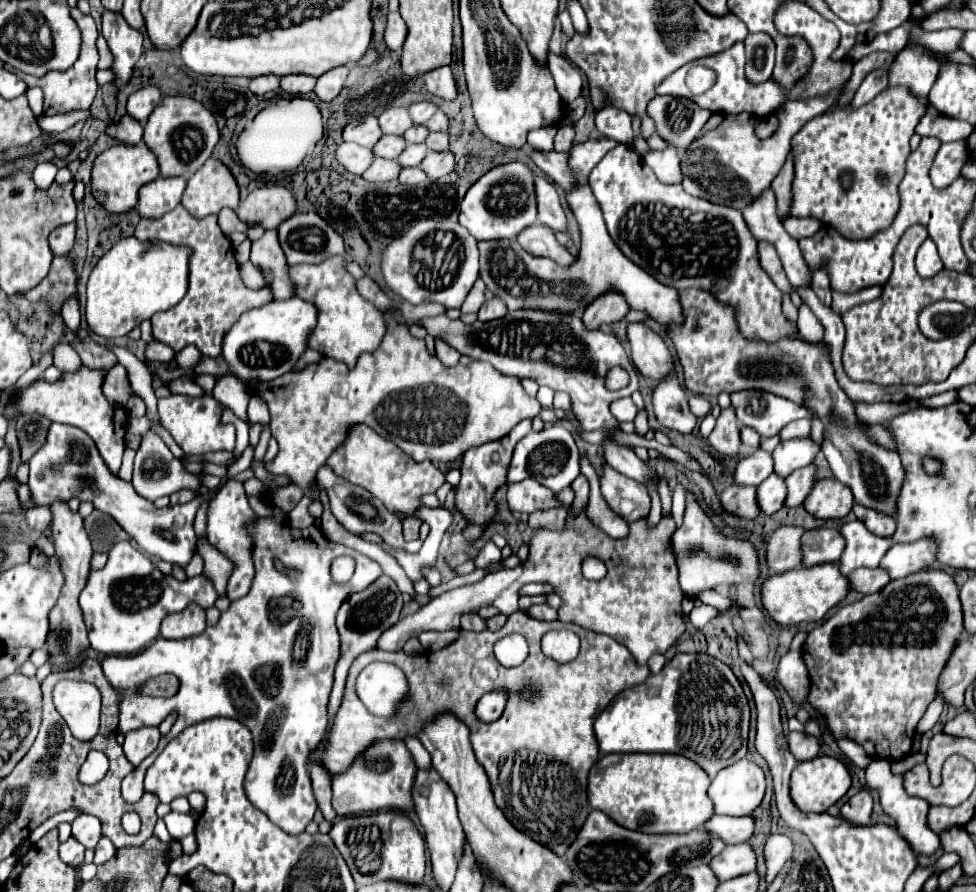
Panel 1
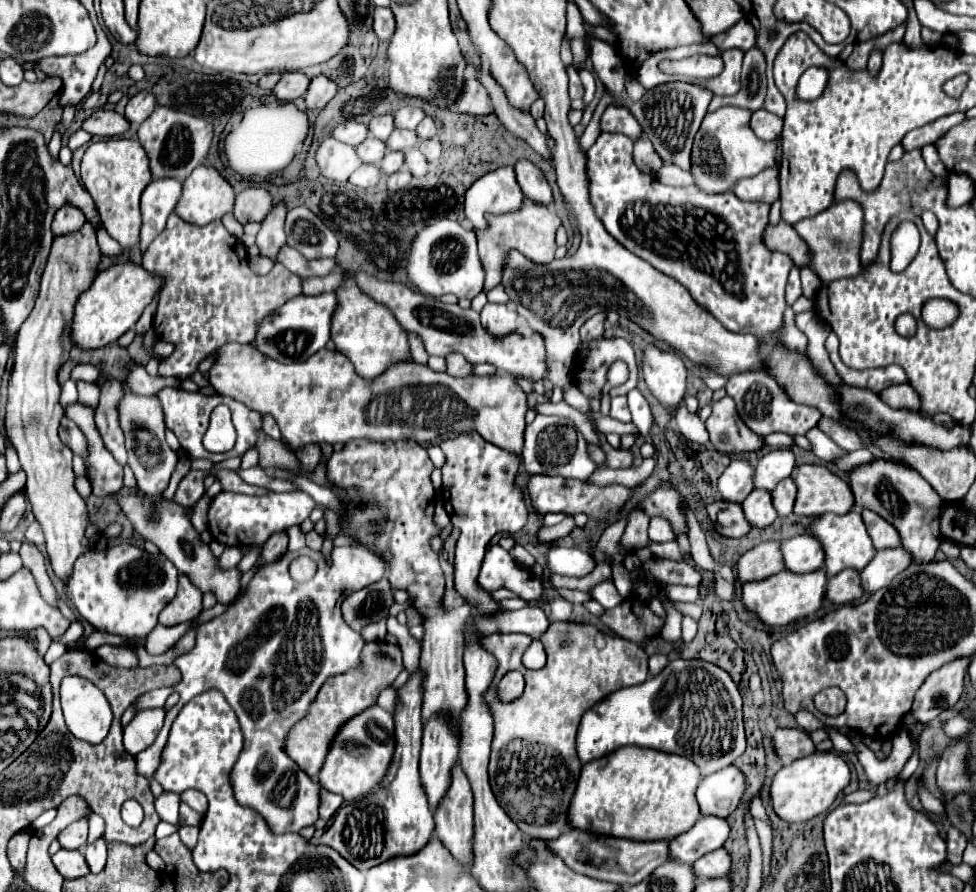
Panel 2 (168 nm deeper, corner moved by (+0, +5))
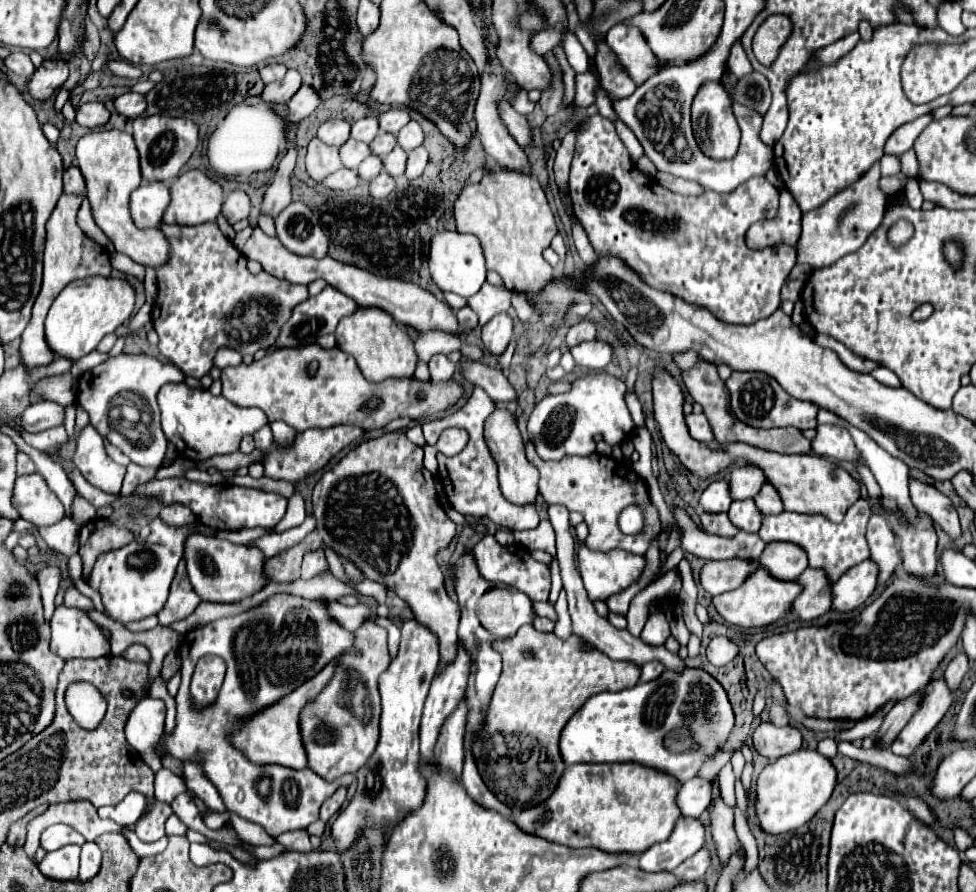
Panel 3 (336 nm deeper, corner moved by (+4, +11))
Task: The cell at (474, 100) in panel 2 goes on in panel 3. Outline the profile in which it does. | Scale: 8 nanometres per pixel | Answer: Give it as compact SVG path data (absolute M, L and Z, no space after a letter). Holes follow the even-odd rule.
M507 99L499 101L499 117L503 119L503 125L507 127L509 135L521 145L531 145L531 129L527 125L527 119L523 115L519 115L511 103L507 103Z

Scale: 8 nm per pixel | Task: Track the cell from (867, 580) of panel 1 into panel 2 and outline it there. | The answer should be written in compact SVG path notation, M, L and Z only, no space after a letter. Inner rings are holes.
M847 569L827 581L825 599L833 605L847 605L861 597L863 597L863 589L859 591L859 573L857 571Z

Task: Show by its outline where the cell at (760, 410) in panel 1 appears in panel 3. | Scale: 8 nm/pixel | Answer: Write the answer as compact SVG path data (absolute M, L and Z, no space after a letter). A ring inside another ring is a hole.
M733 371L727 379L727 387L731 391L731 411L741 419L743 423L759 429L771 429L771 427L799 427L799 429L813 429L817 427L817 411L819 407L811 401L801 401L791 397L781 389L781 385L765 375L765 373L743 373Z

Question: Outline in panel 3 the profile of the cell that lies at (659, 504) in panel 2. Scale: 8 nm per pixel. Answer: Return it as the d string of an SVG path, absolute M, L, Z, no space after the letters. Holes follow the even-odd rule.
M673 505L671 507L675 525L679 527L679 541L681 549L693 553L701 559L757 559L765 549L765 543L755 533L737 533L735 537L715 537L707 535L689 515L685 509Z

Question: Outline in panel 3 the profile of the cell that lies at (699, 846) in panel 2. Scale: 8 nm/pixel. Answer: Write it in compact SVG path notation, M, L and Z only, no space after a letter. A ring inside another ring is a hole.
M681 817L667 841L655 843L641 853L639 867L643 871L673 871L679 863L695 855L705 845L705 825L699 819Z

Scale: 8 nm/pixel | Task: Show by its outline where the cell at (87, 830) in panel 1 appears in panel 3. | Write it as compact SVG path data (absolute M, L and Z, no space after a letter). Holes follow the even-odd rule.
M63 823L47 827L41 835L41 847L45 847L47 851L55 851L55 849L61 849L71 843L83 845L85 842L86 839L81 833L77 833L73 827L63 827Z

